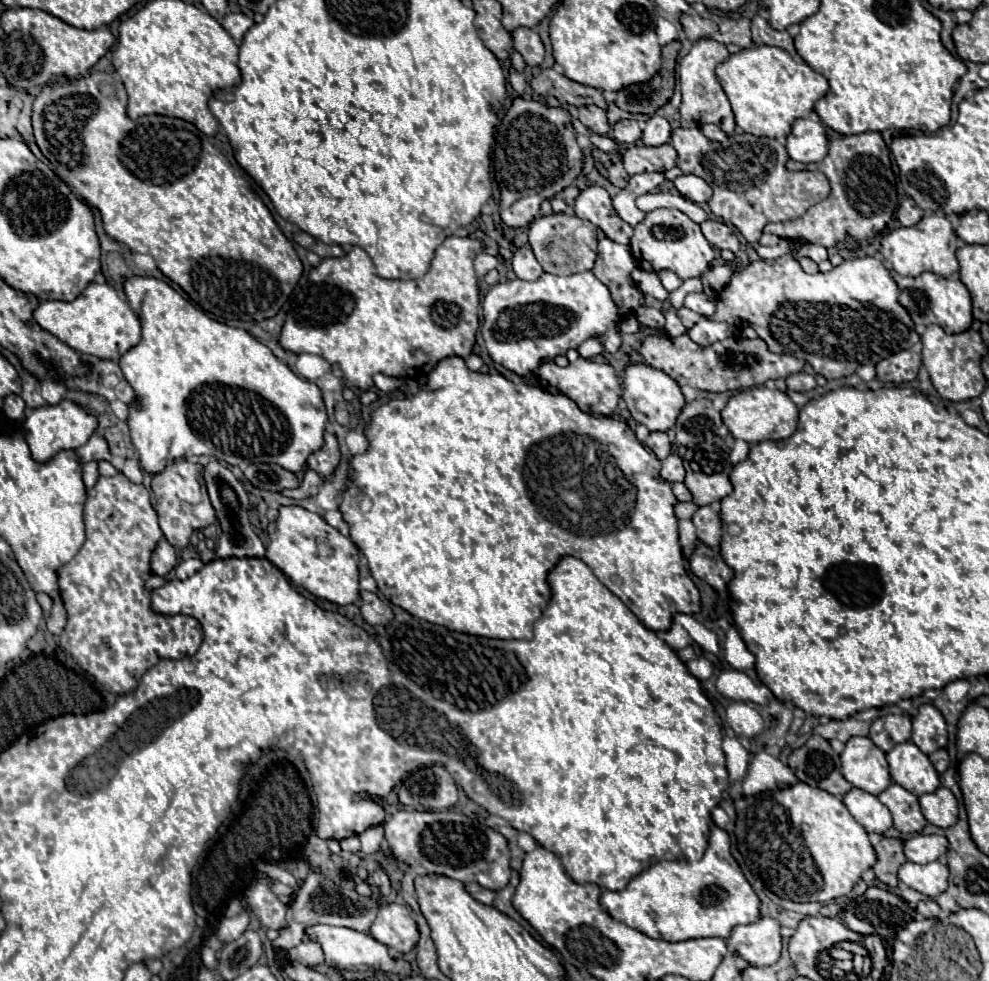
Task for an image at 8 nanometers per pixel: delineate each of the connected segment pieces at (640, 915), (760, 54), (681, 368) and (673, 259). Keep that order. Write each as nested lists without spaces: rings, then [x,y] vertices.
[[[710,826],[708,834],[708,848],[698,862],[658,862],[634,876],[628,886],[620,892],[604,890],[600,894],[600,906],[614,918],[620,920],[650,938],[660,938],[668,942],[682,942],[690,938],[704,938],[704,936],[718,936],[728,938],[732,928],[738,924],[752,924],[760,918],[760,900],[748,880],[744,878],[742,870],[738,868],[736,860],[730,854],[730,836],[718,826]]]
[[[766,44],[730,54],[716,66],[716,76],[732,104],[738,128],[776,140],[790,134],[792,122],[806,118],[816,100],[828,92],[828,80],[822,74],[814,72],[806,62],[794,62],[786,50]]]
[[[650,334],[642,340],[640,354],[650,366],[664,370],[680,386],[692,386],[692,388],[706,390],[706,392],[726,392],[726,388],[738,390],[738,388],[758,386],[768,380],[786,378],[794,372],[800,372],[806,364],[800,358],[770,352],[766,342],[760,338],[754,338],[754,340],[726,338],[724,342],[716,342],[708,348],[700,348],[696,342],[690,340],[688,334],[682,334],[676,338],[670,338],[666,334],[662,336]]]
[[[658,208],[654,212],[648,212],[646,218],[638,222],[638,226],[634,226],[630,250],[640,268],[652,272],[672,270],[682,280],[702,276],[710,268],[710,262],[714,258],[712,246],[704,238],[700,226],[676,208]]]

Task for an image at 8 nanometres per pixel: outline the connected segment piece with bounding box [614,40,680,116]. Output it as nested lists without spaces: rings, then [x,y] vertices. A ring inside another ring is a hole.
[[[674,40],[662,46],[662,68],[650,84],[630,84],[616,92],[614,104],[626,112],[640,112],[652,116],[658,108],[662,108],[674,88],[674,66],[680,50],[680,42]]]

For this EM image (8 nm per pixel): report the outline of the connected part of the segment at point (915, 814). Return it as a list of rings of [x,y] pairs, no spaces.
[[[890,784],[884,792],[878,794],[878,800],[890,810],[894,828],[902,834],[920,832],[926,826],[926,818],[920,812],[918,798],[904,790],[900,784]]]

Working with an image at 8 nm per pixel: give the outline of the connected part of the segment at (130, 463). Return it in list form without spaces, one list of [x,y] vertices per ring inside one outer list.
[[[136,456],[126,460],[126,464],[124,464],[124,468],[122,468],[122,474],[124,474],[128,480],[136,482],[136,484],[142,484],[142,482],[144,482],[144,470],[140,468],[140,462],[138,462]]]

